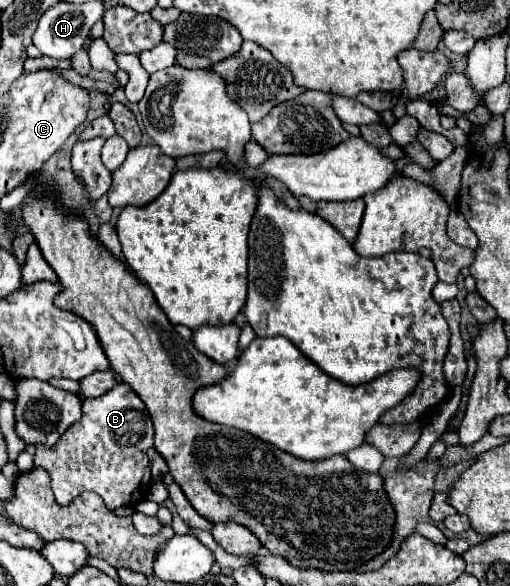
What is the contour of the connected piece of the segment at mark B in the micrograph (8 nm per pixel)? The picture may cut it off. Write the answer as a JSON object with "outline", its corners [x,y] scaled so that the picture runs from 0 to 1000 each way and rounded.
{"outline":[[[231,650],[216,671],[161,684],[161,712],[98,766],[71,763],[71,797],[86,797],[102,814],[102,838],[118,862],[145,855],[165,838],[192,841],[212,869],[263,865],[282,852],[275,831],[294,811],[286,770],[298,763],[302,729],[282,684],[267,667]]]}

